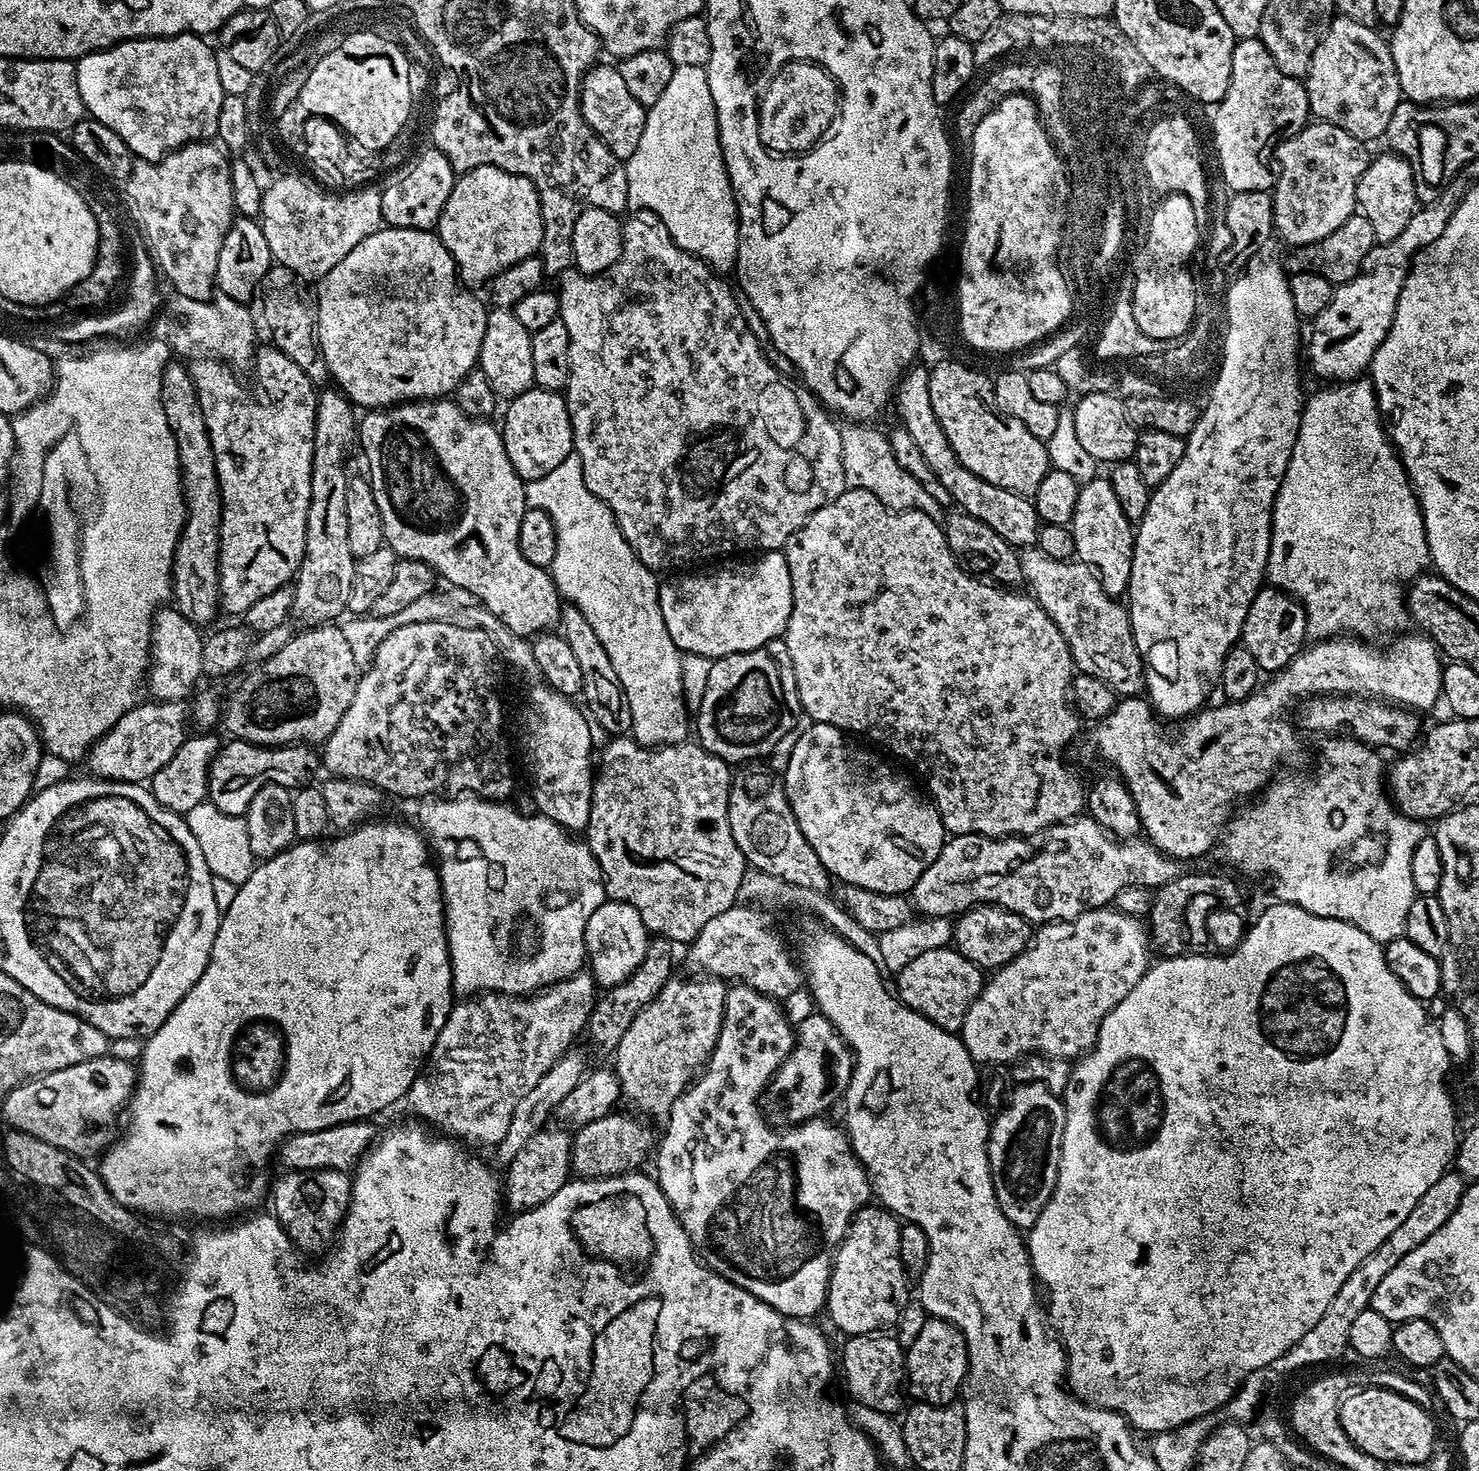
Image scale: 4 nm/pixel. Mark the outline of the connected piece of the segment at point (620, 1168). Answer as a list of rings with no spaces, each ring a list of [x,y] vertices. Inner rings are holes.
[[[609,1114],[575,1129],[572,1142],[572,1172],[585,1180],[605,1180],[608,1176],[626,1176],[637,1171],[654,1148],[654,1136],[643,1119]]]

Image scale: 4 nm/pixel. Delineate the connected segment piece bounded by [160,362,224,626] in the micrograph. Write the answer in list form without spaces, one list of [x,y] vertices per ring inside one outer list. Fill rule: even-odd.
[[[170,362],[162,370],[162,386],[160,387],[162,410],[166,414],[166,422],[170,426],[170,434],[176,439],[178,462],[180,463],[180,485],[184,487],[184,525],[178,538],[178,546],[172,559],[172,595],[174,607],[191,624],[205,626],[215,618],[220,606],[220,519],[224,513],[224,503],[220,500],[220,479],[216,469],[216,459],[212,443],[206,430],[206,418],[202,414],[202,406],[198,402],[196,387],[187,363]]]

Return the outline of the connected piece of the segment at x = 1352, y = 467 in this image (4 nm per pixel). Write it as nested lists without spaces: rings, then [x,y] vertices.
[[[1357,378],[1351,382],[1337,383],[1335,386],[1324,386],[1321,392],[1314,393],[1309,400],[1307,397],[1300,414],[1298,438],[1294,442],[1294,450],[1290,454],[1290,462],[1282,478],[1282,486],[1278,490],[1272,507],[1272,537],[1268,551],[1266,580],[1271,587],[1287,592],[1304,607],[1308,636],[1313,641],[1327,640],[1341,634],[1351,634],[1365,642],[1376,642],[1379,641],[1376,640],[1379,636],[1393,635],[1392,637],[1395,637],[1403,633],[1407,629],[1404,627],[1409,627],[1410,624],[1406,603],[1406,585],[1421,575],[1430,564],[1424,516],[1420,512],[1420,500],[1416,496],[1416,491],[1412,489],[1412,481],[1408,479],[1408,472],[1404,468],[1404,463],[1400,461],[1396,448],[1392,445],[1385,424],[1386,421],[1376,401],[1376,391],[1373,390],[1372,381],[1368,378]]]

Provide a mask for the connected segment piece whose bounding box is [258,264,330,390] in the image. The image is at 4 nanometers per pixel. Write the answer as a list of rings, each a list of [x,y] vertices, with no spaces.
[[[277,264],[266,272],[260,283],[258,301],[262,306],[264,322],[273,338],[273,347],[282,350],[288,358],[293,359],[302,372],[310,378],[310,382],[318,390],[325,389],[330,377],[323,357],[319,353],[316,342],[316,320],[318,318],[317,296],[323,291],[322,279],[302,279],[295,276],[288,267]]]

